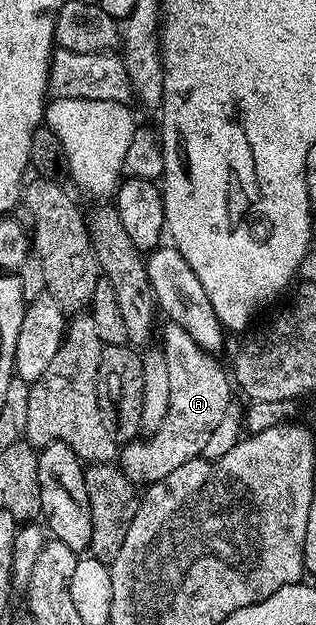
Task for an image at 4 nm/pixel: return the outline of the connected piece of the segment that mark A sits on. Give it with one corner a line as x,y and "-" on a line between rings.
166,322
164,326
165,328
162,331
160,328
159,331
159,339
161,335
159,347
165,353
167,374
169,374
171,380
171,399
170,404
167,405
167,417
159,425
159,429
148,436
149,443
130,441
124,444
119,451
121,470
124,471
128,479
133,480
138,485
148,485
159,481
163,477
167,477
167,473
179,469
179,465
187,465
187,461
202,458
207,449
207,441
211,441
211,433
215,433
215,429
219,429
219,425
224,423
230,414
229,383
231,387
231,379
226,368
224,371
213,360
216,358
210,352
202,349
195,339
183,329
183,325

